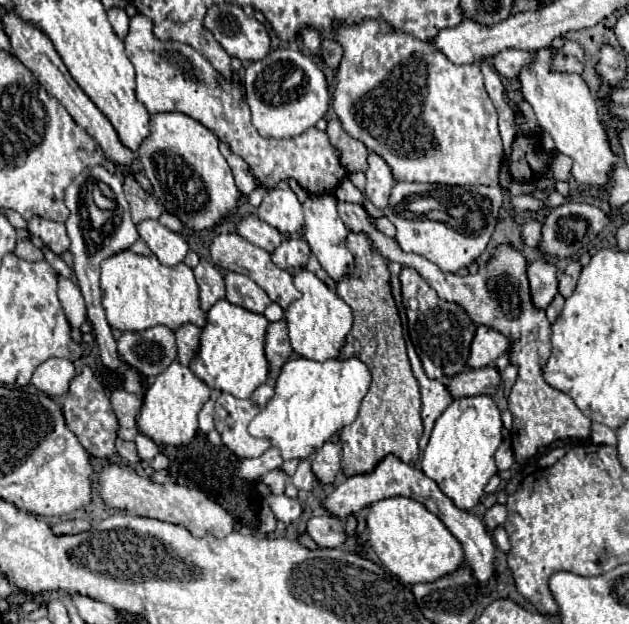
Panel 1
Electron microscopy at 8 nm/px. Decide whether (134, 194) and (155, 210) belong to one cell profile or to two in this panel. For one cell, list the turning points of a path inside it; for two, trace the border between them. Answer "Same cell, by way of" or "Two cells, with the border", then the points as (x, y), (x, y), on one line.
Same cell, by way of (140, 207)

